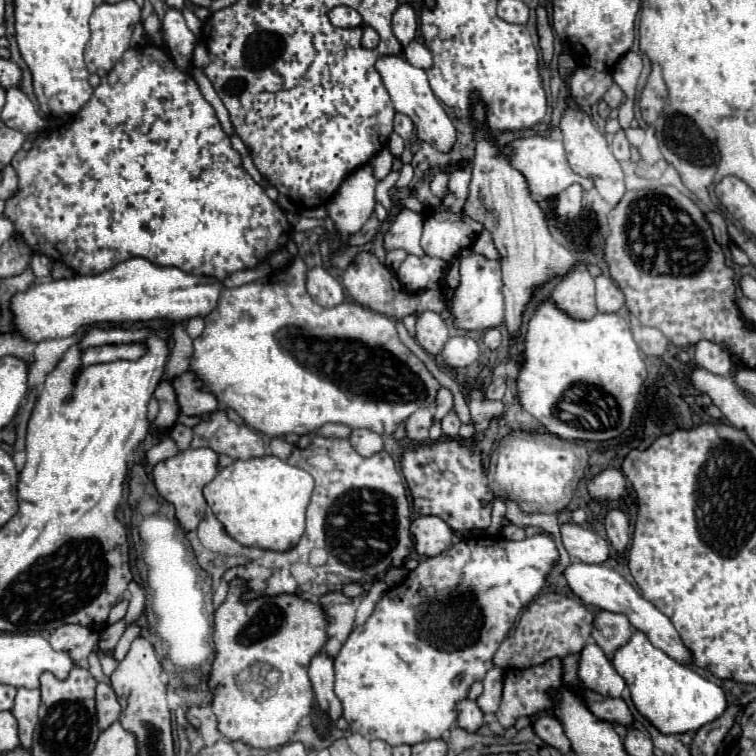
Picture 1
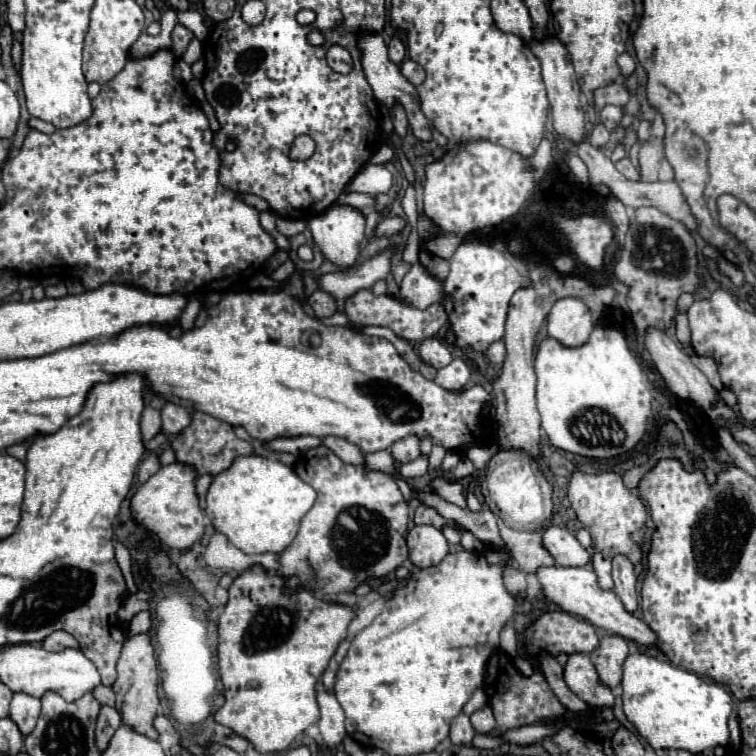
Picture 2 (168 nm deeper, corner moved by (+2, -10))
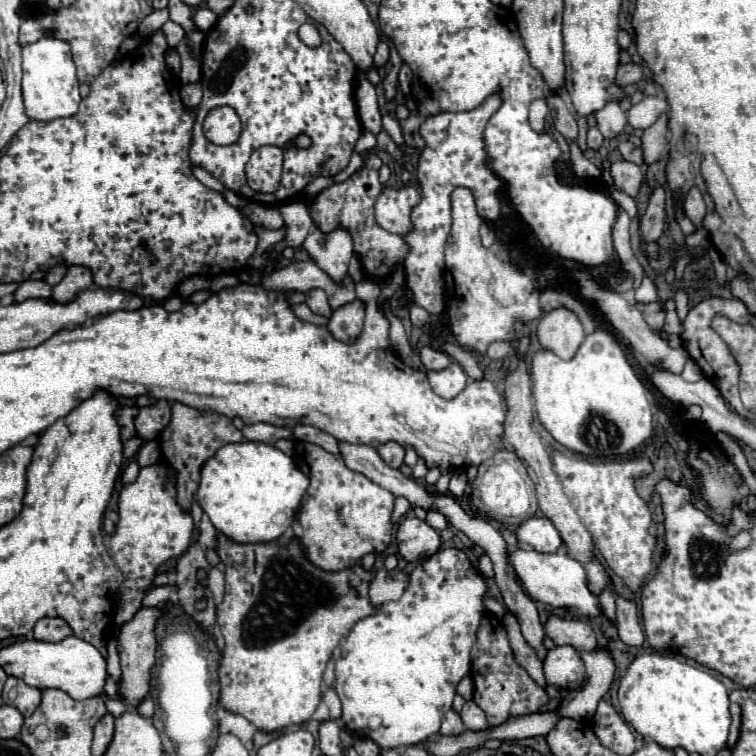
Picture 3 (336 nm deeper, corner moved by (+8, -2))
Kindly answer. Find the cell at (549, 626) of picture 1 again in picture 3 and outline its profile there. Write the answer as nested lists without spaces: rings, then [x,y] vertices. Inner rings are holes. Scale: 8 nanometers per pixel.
[[[551,616],[545,624],[545,632],[555,644],[573,646],[577,652],[589,652],[597,648],[597,638],[591,626],[581,620],[563,620]]]

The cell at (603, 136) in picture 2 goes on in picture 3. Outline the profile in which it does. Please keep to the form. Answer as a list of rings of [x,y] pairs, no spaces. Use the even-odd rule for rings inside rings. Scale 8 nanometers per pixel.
[[[591,128],[587,134],[587,148],[589,150],[599,150],[603,146],[603,134],[599,132],[599,128]]]

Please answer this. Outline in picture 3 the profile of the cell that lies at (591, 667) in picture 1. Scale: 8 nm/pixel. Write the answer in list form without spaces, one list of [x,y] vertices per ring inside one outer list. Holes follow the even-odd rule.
[[[555,646],[543,660],[543,672],[549,684],[577,688],[585,680],[585,666],[573,646]]]

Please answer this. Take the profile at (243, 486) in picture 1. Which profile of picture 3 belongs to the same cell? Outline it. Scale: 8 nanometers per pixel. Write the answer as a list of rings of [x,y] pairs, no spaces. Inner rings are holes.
[[[237,442],[225,444],[201,468],[197,504],[211,518],[213,526],[237,543],[259,543],[277,540],[293,522],[301,498],[309,486],[309,478],[293,464],[293,460],[271,444]]]

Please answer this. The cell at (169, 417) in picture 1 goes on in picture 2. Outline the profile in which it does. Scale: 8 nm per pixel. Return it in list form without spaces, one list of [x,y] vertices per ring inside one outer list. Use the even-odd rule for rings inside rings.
[[[147,406],[145,412],[143,412],[143,416],[141,416],[141,434],[143,434],[143,440],[147,442],[155,434],[159,434],[161,432],[159,426],[161,426],[161,412],[155,410],[155,408],[151,408],[151,406]]]

